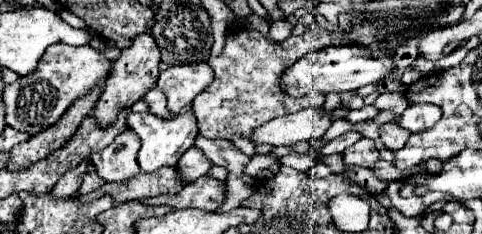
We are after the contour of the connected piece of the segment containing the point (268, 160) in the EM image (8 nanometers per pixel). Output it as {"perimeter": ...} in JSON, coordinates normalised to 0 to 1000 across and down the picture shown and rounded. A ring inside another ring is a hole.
{"perimeter":[[[529,662],[529,671],[521,679],[521,697],[512,705],[508,739],[521,748],[521,756],[533,756],[533,739],[537,739],[541,722],[566,714],[566,705],[575,705],[575,697],[583,697],[579,671],[566,671],[566,662]]]}

